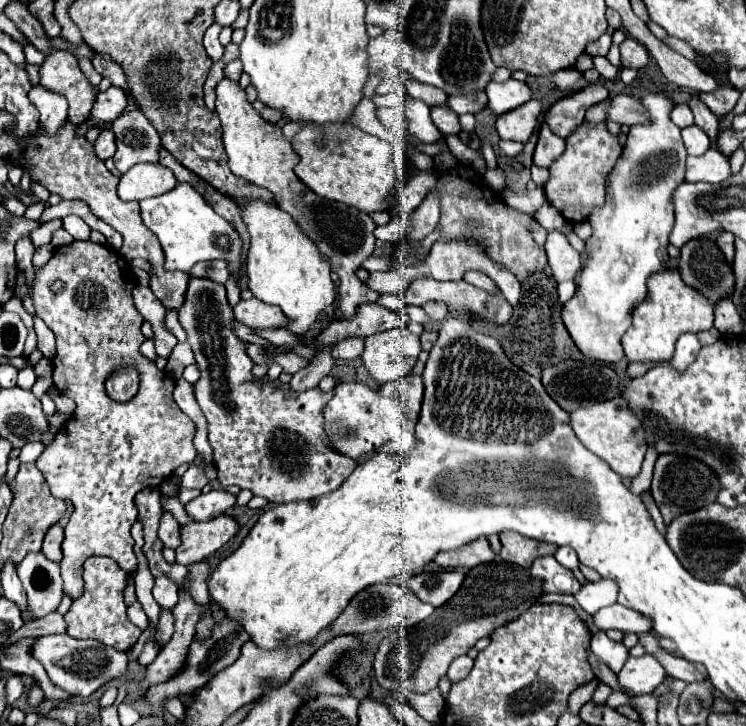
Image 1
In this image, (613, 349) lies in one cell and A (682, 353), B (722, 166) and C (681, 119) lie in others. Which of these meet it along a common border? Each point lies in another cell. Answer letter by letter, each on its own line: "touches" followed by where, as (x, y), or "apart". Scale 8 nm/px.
A: apart
B: touches (684, 167)
C: touches (671, 119)

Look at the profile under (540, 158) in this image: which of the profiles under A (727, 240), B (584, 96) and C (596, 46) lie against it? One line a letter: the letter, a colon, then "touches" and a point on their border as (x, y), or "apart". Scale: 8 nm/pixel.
A: apart
B: touches (551, 130)
C: apart

